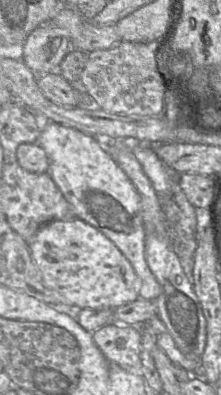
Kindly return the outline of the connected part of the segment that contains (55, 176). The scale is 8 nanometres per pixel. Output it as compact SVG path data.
M42 121L37 143L48 156L48 173L76 217L102 232L129 260L138 277L140 298L150 301L158 298L162 288L145 259L145 230L141 218L140 195L125 172L104 149L102 140L72 127Z

